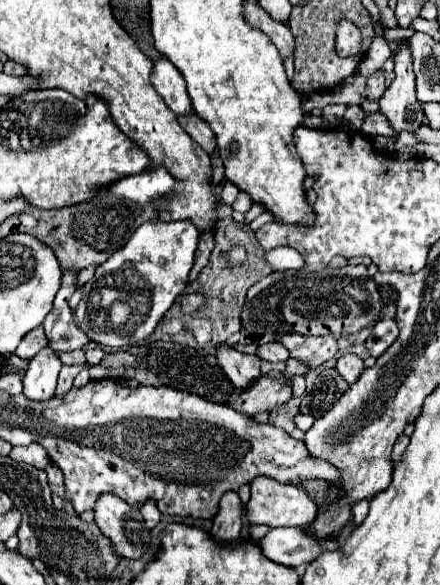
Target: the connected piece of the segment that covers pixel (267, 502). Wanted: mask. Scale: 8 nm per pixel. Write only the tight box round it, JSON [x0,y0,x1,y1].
[244,476,316,528]

